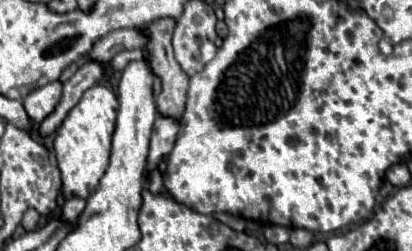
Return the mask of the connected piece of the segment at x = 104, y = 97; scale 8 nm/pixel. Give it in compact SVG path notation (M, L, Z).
M97 83L83 93L81 101L69 111L69 115L57 129L53 147L55 147L55 155L57 155L61 179L63 179L65 197L79 195L79 197L87 199L99 185L99 179L103 177L107 163L109 163L115 115L117 115L115 93L109 87Z

